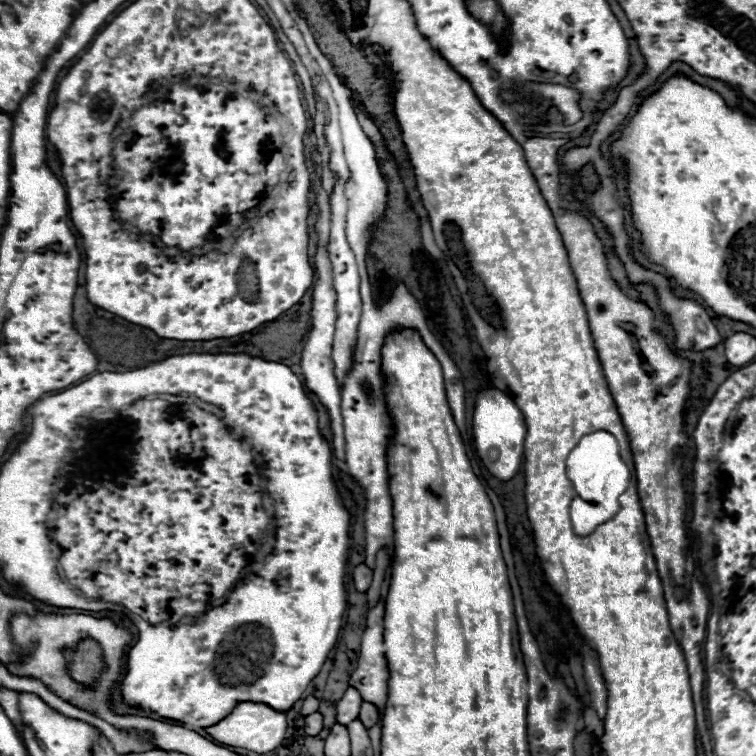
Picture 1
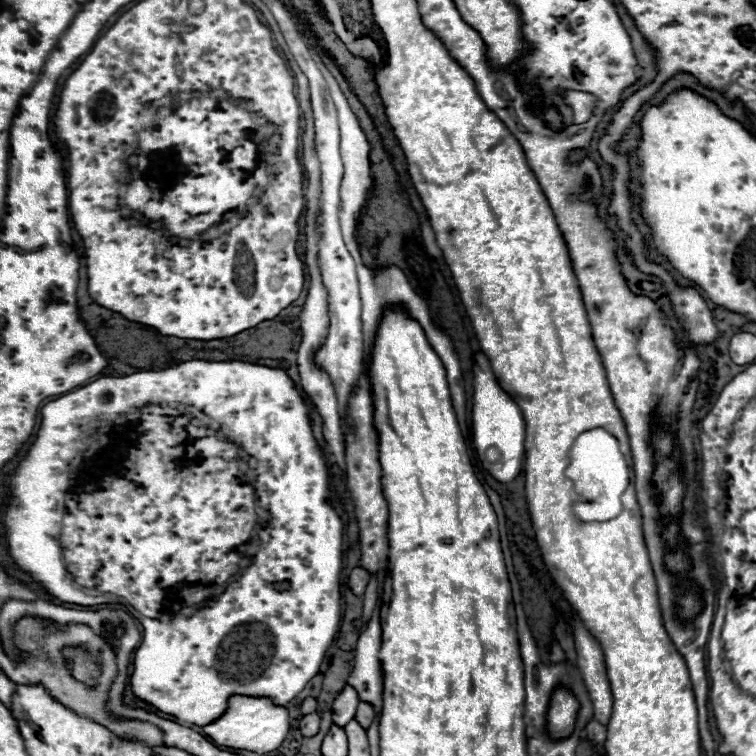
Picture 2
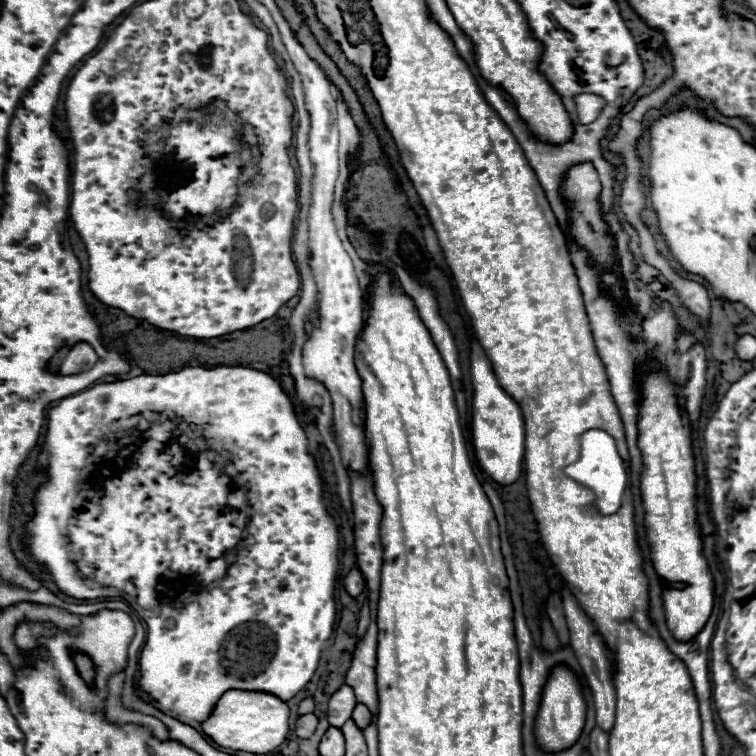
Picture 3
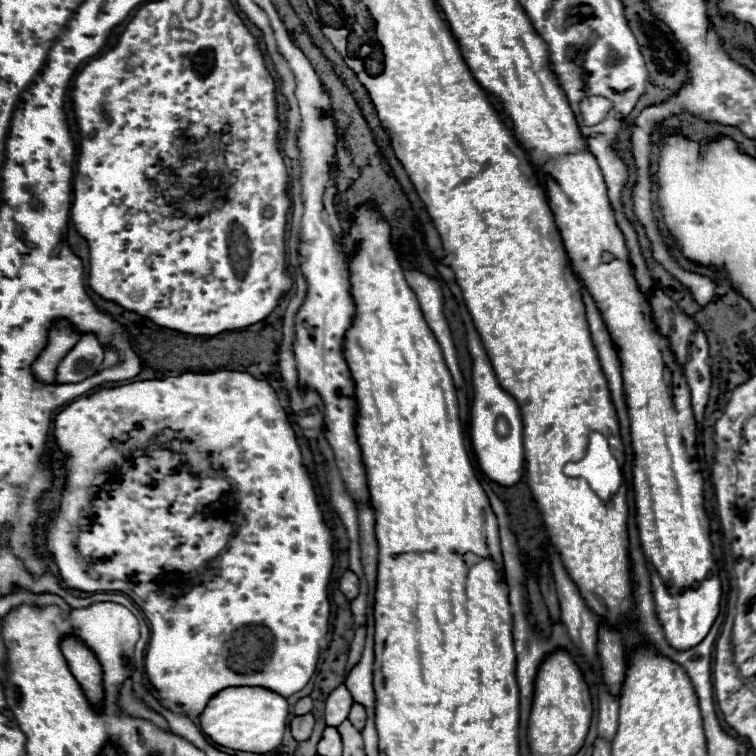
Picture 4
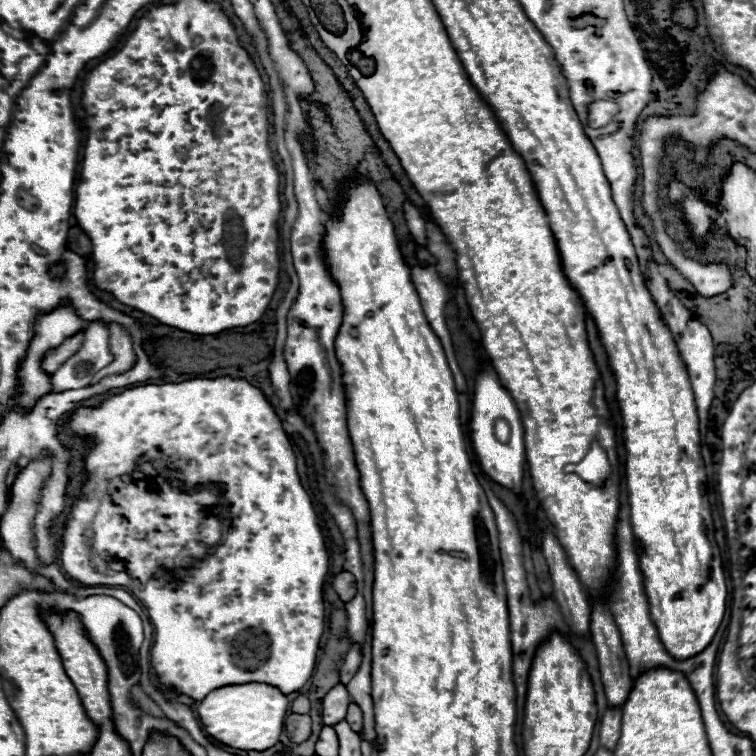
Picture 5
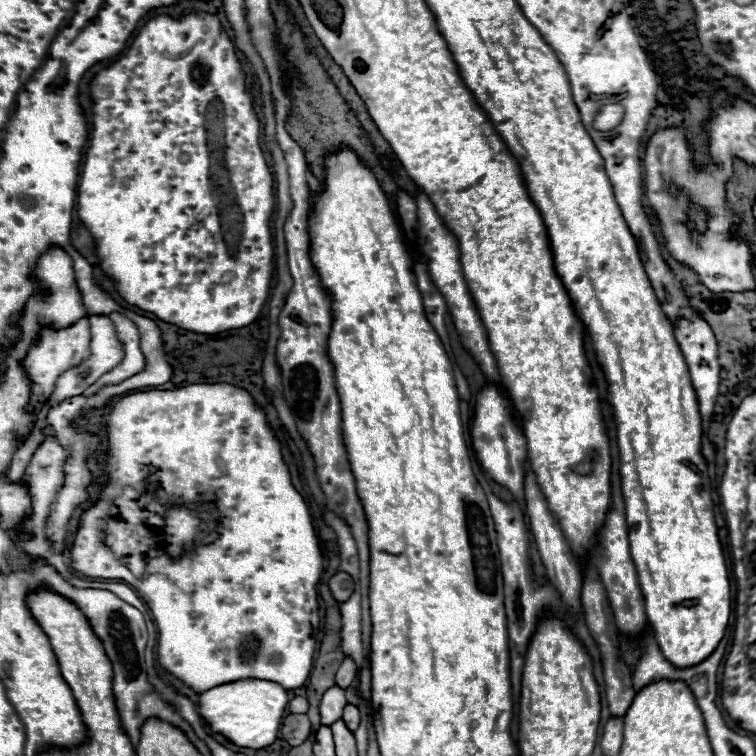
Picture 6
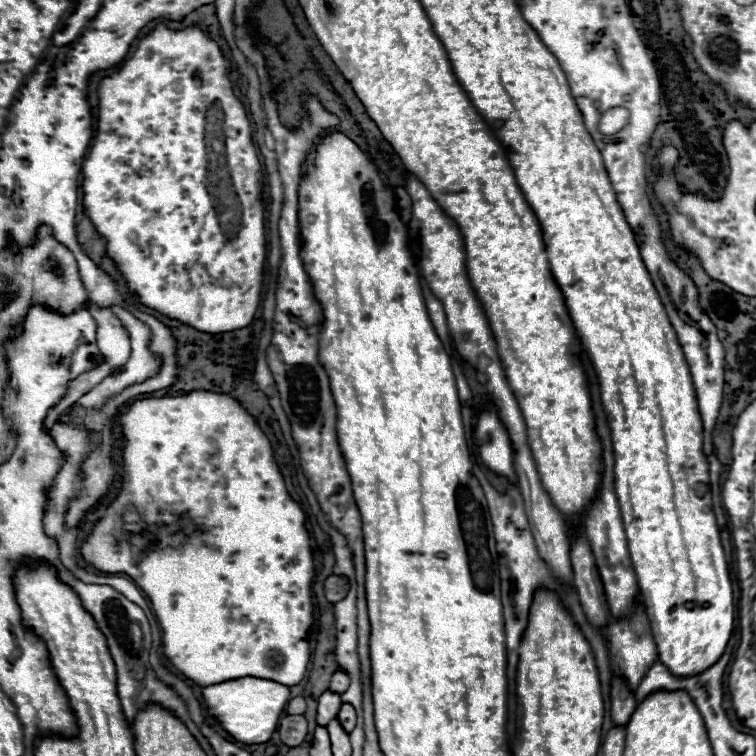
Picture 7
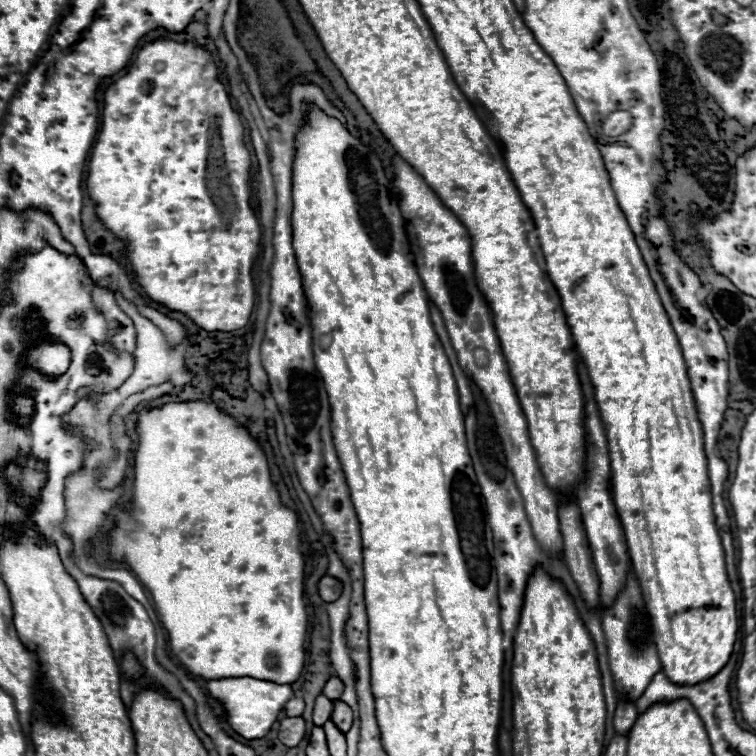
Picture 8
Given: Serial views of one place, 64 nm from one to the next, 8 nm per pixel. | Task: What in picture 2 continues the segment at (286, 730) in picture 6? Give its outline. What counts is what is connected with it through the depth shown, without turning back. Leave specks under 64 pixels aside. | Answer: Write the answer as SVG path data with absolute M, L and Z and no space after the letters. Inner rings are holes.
M316 712L302 718L302 722L300 722L300 732L302 732L304 736L314 736L314 734L318 734L318 730L320 730L320 716L318 716Z

